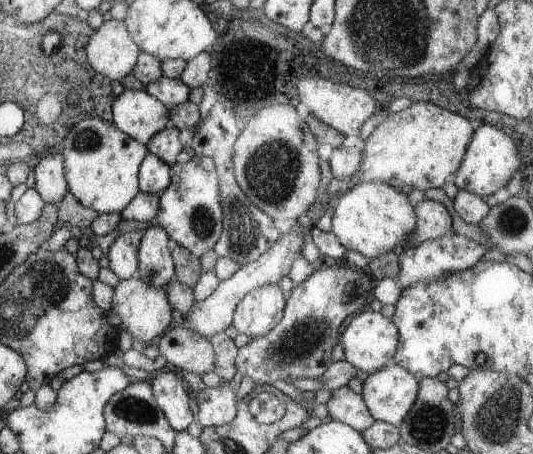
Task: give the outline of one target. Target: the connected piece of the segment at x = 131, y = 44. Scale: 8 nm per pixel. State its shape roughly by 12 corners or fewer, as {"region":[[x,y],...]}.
{"region":[[104,21],[84,49],[95,72],[119,81],[141,51],[124,21]]}

